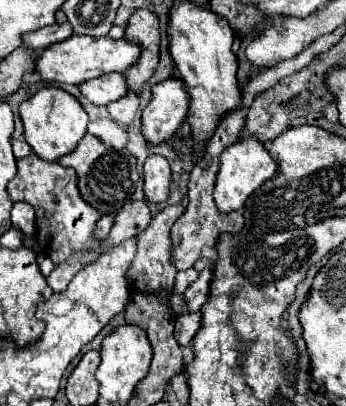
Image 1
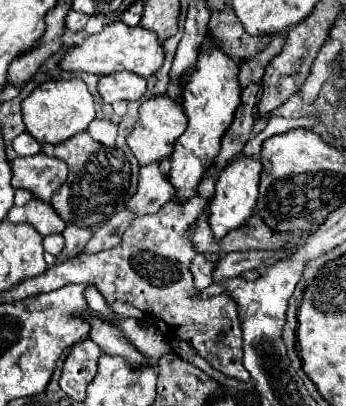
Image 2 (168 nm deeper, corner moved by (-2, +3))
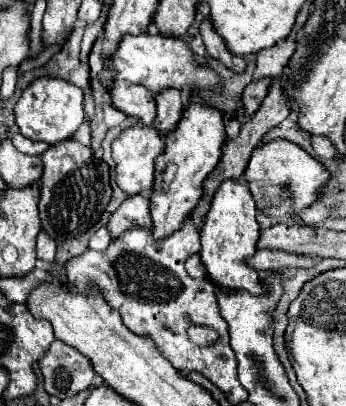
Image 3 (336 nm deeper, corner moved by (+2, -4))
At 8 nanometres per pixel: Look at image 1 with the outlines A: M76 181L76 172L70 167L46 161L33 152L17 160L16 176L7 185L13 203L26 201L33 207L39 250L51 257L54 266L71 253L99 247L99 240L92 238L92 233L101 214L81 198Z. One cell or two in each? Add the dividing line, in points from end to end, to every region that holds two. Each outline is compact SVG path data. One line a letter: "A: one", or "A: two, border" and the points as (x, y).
A: one

